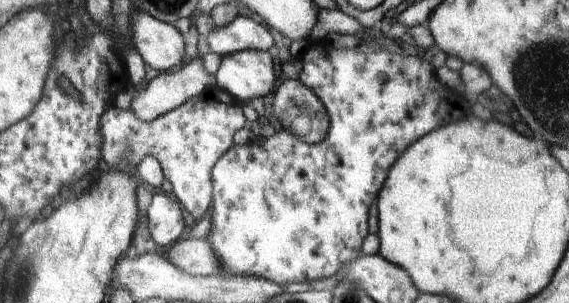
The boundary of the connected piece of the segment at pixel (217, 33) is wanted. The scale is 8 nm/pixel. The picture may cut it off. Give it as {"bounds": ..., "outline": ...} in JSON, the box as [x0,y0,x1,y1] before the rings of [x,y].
{"bounds":[206,16,274,54],"outline":[[[237,16],[228,26],[214,28],[206,36],[208,46],[214,54],[236,54],[243,50],[257,50],[258,52],[273,51],[274,40],[266,29],[250,17]]]}

